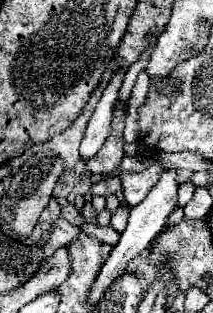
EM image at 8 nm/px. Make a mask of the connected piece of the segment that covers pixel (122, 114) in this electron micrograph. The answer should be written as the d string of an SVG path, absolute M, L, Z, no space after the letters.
M125 102L123 106L115 106L113 108L113 120L111 120L111 134L109 134L109 138L105 140L105 144L101 146L101 150L93 158L85 158L83 160L93 174L99 174L99 176L113 174L115 168L121 164L123 146L125 146L125 142L123 142L123 128L125 128L127 110L129 110L129 102Z

